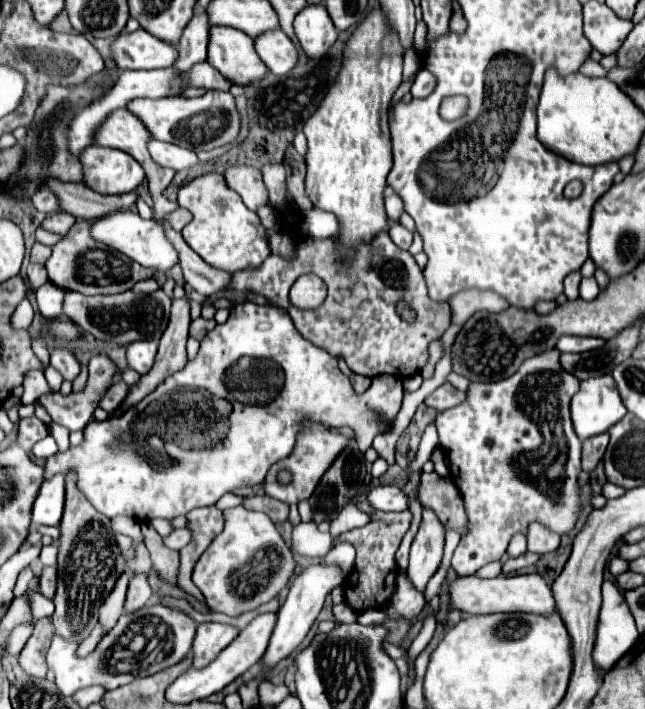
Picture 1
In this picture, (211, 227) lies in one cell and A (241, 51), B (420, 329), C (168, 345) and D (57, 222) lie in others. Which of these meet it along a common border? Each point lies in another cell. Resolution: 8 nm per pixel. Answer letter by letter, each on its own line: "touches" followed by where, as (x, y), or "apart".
A: apart
B: touches (251, 266)
C: apart
D: apart

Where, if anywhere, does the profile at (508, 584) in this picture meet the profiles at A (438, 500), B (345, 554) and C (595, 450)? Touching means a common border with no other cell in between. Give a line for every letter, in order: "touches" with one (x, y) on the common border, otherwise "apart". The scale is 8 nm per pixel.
A: apart
B: apart
C: apart

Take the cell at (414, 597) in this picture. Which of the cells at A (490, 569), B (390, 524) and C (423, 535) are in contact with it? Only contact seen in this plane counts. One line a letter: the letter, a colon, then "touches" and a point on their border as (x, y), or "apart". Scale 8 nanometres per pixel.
A: apart
B: touches (394, 591)
C: touches (413, 584)

